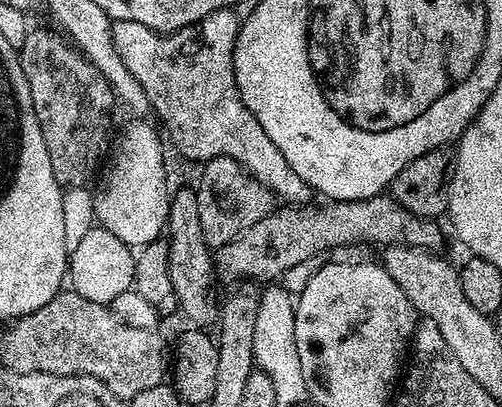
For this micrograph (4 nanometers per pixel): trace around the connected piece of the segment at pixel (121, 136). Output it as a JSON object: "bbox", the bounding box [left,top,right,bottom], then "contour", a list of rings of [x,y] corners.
{"bbox":[92,117,172,249],"contour":[[[132,117],[119,131],[117,128],[92,191],[97,224],[136,249],[161,238],[172,194],[168,189],[161,134],[148,122],[142,117]]]}

